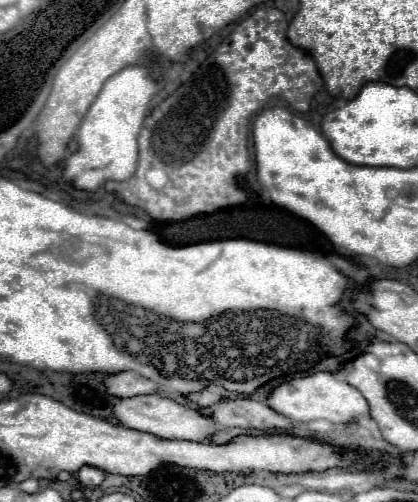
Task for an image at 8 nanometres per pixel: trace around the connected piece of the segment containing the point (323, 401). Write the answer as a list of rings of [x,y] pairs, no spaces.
[[[314,372],[308,376],[296,376],[288,382],[280,382],[272,388],[266,398],[266,404],[278,414],[294,420],[294,422],[312,422],[312,420],[328,420],[334,424],[346,424],[356,416],[368,416],[368,404],[364,396],[344,380],[336,380],[330,372]]]

